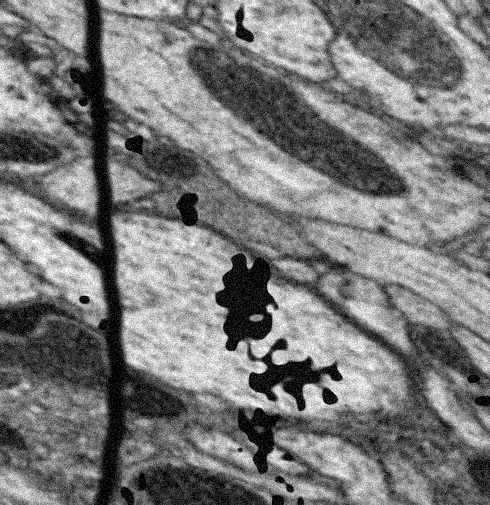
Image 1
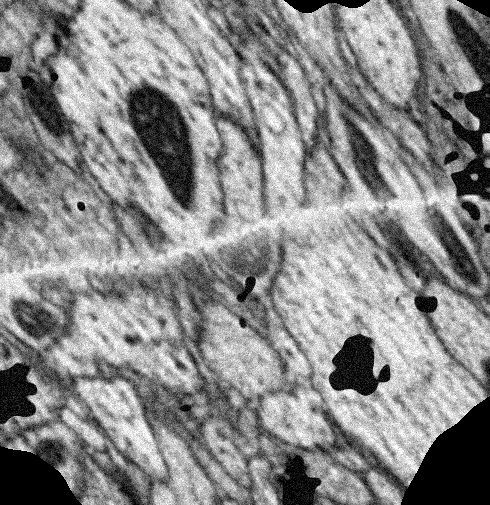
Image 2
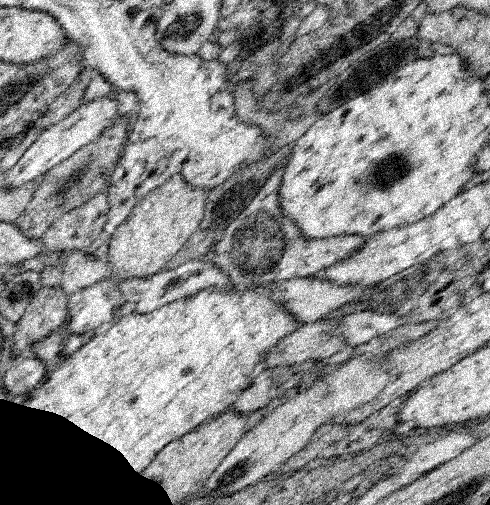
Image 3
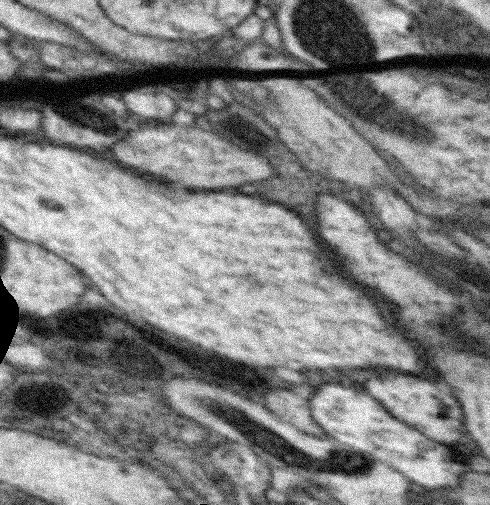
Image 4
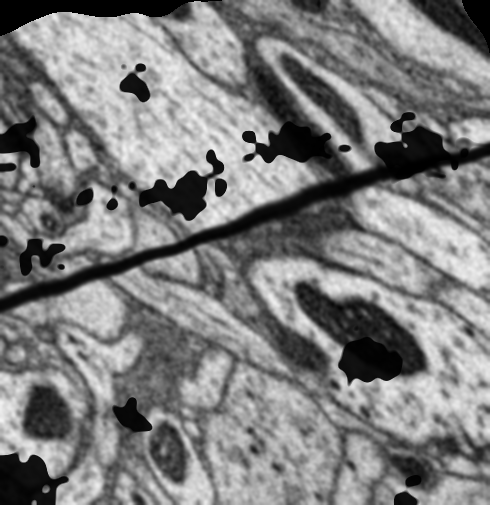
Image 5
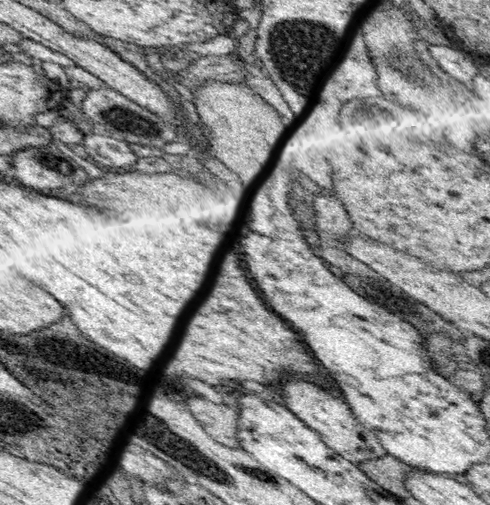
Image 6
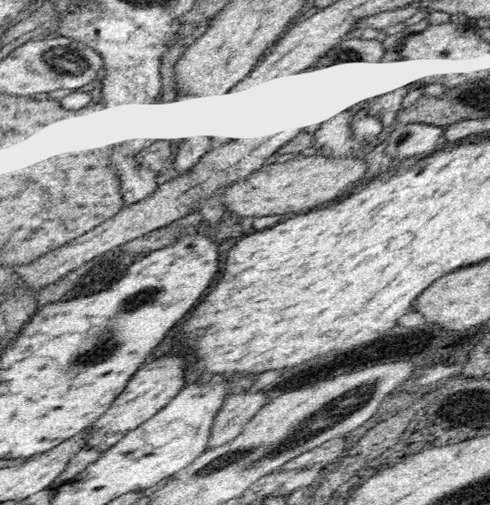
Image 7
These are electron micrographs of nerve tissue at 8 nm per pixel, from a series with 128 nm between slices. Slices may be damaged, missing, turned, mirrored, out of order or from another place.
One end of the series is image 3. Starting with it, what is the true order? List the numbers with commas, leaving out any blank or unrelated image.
3, 2, 5, 7, 6, 4, 1

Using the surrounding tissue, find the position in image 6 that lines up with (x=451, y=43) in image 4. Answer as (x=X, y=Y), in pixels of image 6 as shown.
(x=396, y=60)

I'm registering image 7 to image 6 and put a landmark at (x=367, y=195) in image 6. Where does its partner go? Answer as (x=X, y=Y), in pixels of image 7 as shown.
(x=87, y=186)

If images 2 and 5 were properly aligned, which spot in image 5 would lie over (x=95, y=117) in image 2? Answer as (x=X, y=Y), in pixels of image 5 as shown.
(x=381, y=404)

